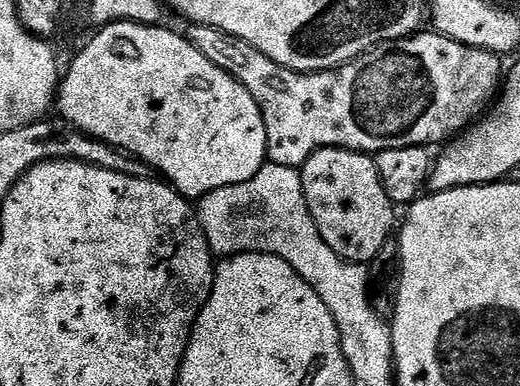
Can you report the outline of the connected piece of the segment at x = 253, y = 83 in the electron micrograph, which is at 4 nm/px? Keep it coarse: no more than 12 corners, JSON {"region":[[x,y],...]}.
{"region":[[223,30],[188,40],[255,98],[268,163],[444,145],[498,53],[432,30],[322,72]]}

